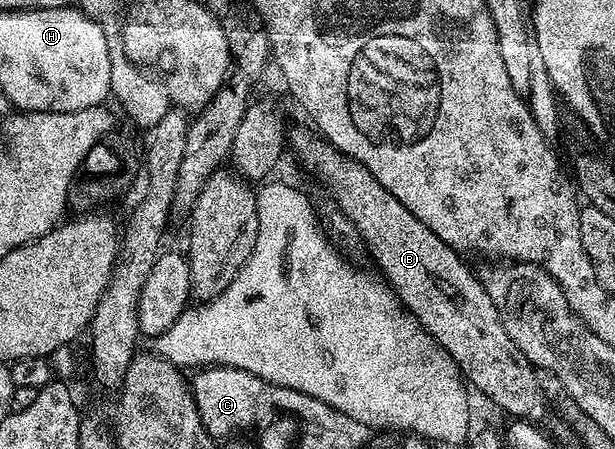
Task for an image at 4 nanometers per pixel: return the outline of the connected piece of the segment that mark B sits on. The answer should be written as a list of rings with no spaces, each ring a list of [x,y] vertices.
[[[292,131],[289,136],[290,147],[292,144],[299,151],[304,166],[331,191],[331,196],[339,203],[344,218],[359,231],[360,238],[367,243],[376,266],[383,271],[384,278],[388,280],[384,281],[398,296],[399,303],[414,316],[419,327],[430,334],[453,358],[464,381],[474,391],[476,388],[485,399],[492,400],[501,411],[508,412],[508,417],[539,422],[547,408],[549,409],[549,404],[543,399],[537,386],[536,369],[527,361],[525,354],[517,350],[513,338],[505,334],[505,326],[497,314],[497,306],[493,306],[493,300],[489,298],[482,279],[471,273],[463,261],[466,259],[460,253],[450,248],[441,238],[437,238],[437,234],[433,234],[433,230],[429,230],[425,222],[409,214],[409,210],[405,210],[405,206],[401,206],[401,202],[397,202],[397,198],[393,198],[393,194],[389,194],[389,190],[385,190],[385,186],[381,186],[381,182],[377,182],[373,174],[369,174],[366,166],[359,164],[352,156],[337,151],[322,136],[311,132]]]

